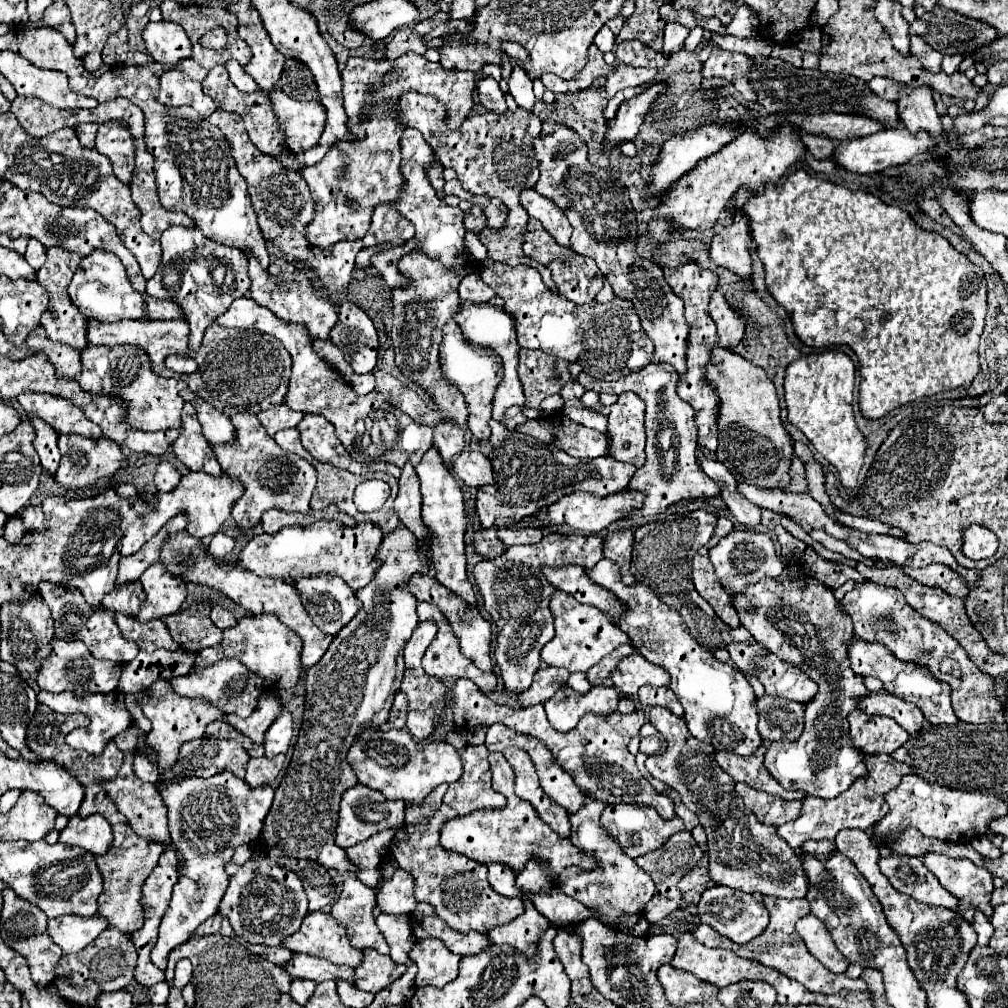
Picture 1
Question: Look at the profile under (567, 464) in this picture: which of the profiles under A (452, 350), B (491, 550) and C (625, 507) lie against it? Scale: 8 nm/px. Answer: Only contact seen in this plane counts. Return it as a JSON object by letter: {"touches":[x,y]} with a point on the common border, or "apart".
{"A":{"touches":[490,428]},"B":{"touches":[488,528]},"C":{"touches":[582,491]}}

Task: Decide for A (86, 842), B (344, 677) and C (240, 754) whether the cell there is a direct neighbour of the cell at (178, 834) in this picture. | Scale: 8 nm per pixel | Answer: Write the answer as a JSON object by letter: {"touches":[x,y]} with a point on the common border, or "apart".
{"A":"apart","B":{"touches":[264,820]},"C":{"touches":[202,777]}}

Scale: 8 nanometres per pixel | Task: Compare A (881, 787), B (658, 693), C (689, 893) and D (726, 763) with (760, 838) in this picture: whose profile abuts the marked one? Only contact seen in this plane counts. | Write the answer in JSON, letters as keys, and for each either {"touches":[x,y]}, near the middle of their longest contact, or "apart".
{"A":{"touches":[785,841]},"B":{"touches":[668,709]},"C":{"touches":[708,867]},"D":{"touches":[723,769]}}

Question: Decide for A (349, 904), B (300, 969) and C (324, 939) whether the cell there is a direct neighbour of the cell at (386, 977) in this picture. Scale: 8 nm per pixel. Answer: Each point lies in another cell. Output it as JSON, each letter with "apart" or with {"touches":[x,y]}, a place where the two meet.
{"A":{"touches":[377,951]},"B":{"touches":[354,976]},"C":{"touches":[362,958]}}

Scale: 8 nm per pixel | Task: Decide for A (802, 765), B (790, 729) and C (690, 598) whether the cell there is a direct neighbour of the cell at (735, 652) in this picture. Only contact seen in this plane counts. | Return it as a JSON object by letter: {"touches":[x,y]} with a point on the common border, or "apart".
{"A":{"touches":[792,664]},"B":{"touches":[785,698]},"C":{"touches":[740,641]}}

